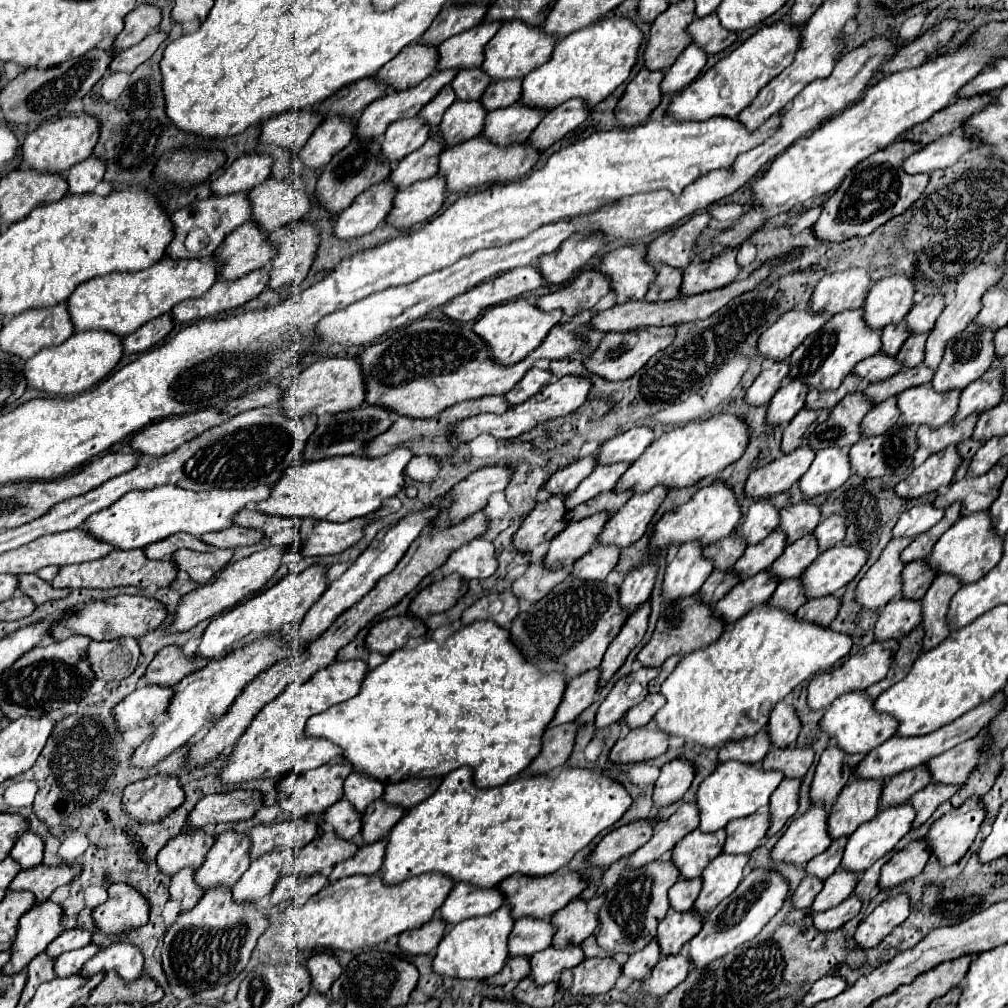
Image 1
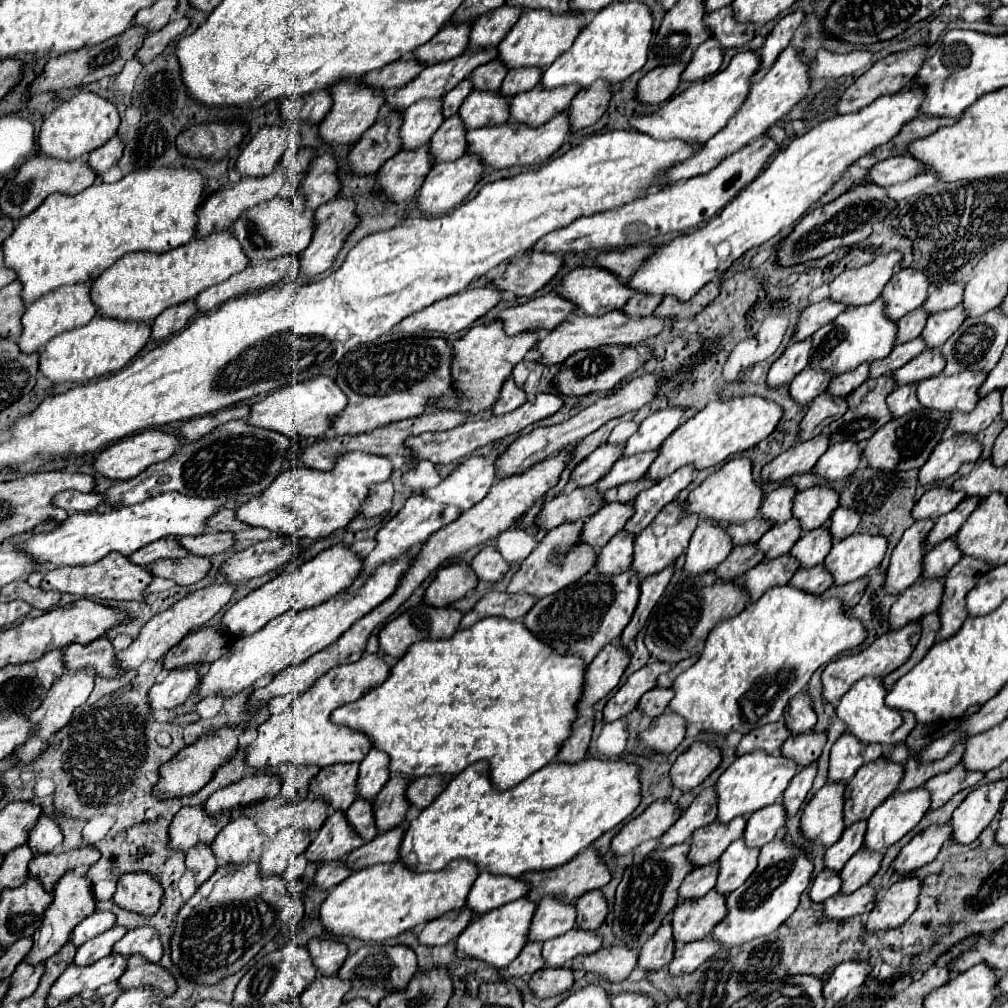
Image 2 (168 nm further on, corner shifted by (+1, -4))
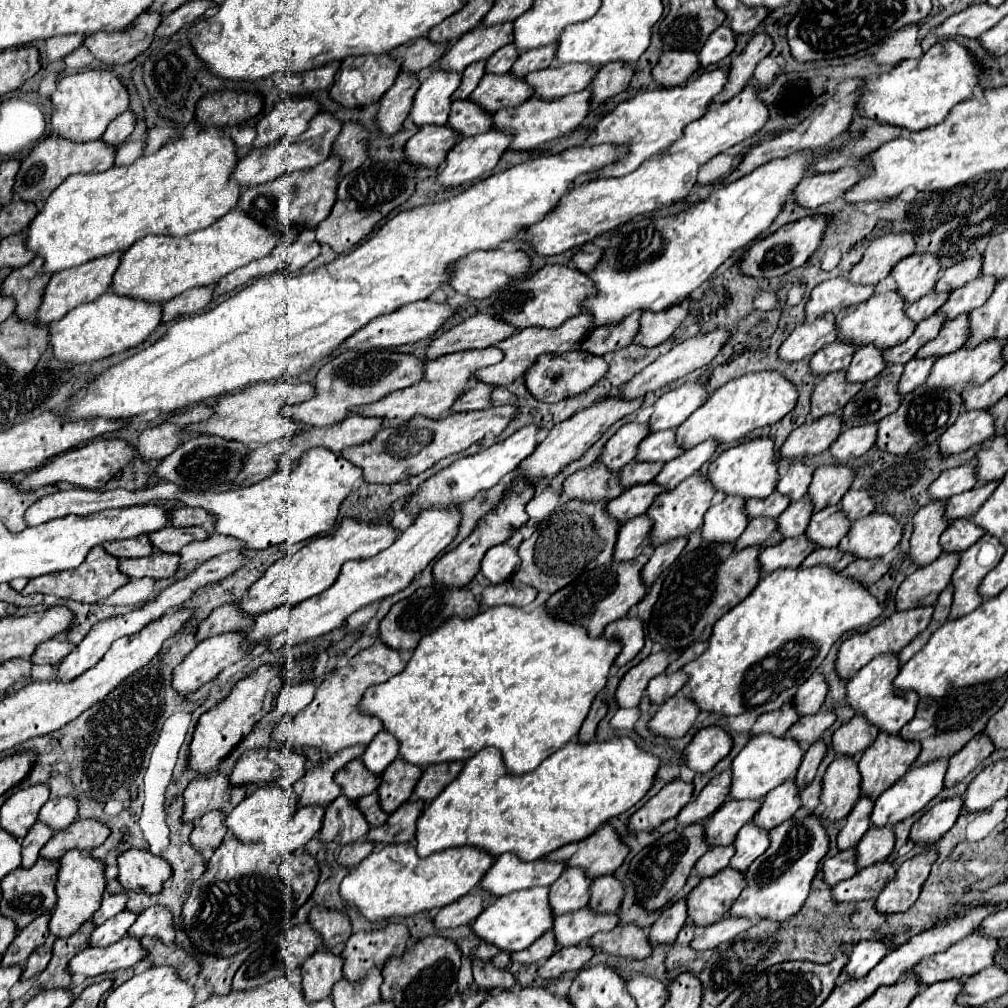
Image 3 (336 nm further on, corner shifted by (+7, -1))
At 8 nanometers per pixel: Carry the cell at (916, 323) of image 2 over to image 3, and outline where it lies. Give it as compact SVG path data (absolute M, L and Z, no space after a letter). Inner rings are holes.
M928 293L928 295L924 295L922 299L914 301L914 303L906 309L906 313L908 313L908 317L910 317L912 321L920 323L920 321L926 319L928 315L936 313L936 311L946 303L948 297L950 297L950 293Z

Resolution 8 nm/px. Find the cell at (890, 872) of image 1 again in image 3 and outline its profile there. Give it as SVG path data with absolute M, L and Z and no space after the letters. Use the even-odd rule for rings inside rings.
M950 797L932 805L912 827L910 839L918 845L936 843L948 829L954 827L960 811L964 807L962 797Z

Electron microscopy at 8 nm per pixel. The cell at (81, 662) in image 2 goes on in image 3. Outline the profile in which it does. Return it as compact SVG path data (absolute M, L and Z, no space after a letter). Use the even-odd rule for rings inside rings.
M50 639L50 641L44 641L36 647L34 655L30 657L30 661L34 665L54 665L58 661L62 661L70 651L74 649L72 643L68 641L62 641L62 639Z

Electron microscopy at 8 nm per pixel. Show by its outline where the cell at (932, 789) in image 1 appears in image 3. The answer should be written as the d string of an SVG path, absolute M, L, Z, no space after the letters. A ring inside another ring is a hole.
M978 733L970 743L966 743L966 747L962 751L958 751L954 757L950 757L944 785L952 787L958 781L962 781L976 765L980 765L986 757L990 757L990 753L994 749L996 747L994 747L992 739L986 733Z

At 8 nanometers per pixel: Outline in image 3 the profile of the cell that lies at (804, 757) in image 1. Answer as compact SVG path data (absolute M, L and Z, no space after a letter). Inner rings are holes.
M822 709L814 715L800 717L798 723L794 723L794 727L790 727L788 735L792 739L796 739L798 743L814 743L834 721L836 721L836 713Z

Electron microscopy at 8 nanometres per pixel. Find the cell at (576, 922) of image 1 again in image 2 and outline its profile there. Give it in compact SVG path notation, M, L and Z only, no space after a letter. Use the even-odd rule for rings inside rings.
M600 890L580 896L574 906L576 906L576 926L580 930L592 930L592 932L598 930L608 914L608 904Z

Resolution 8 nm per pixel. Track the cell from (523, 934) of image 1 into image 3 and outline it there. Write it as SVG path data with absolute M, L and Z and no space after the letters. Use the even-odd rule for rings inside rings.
M568 867L550 887L550 905L554 907L554 915L586 907L590 901L590 883L592 879L584 869Z

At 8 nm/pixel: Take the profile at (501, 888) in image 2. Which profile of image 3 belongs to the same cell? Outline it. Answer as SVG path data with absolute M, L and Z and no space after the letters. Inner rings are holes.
M500 855L496 863L490 867L490 871L480 881L482 889L490 891L494 897L508 895L512 891L530 889L536 885L552 885L562 871L566 869L566 863L556 863L548 859L538 859L534 863L520 861L516 855Z

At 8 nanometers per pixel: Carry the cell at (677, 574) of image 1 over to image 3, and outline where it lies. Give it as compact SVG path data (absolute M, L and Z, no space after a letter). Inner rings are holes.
M728 495L722 503L712 505L704 515L702 537L704 541L736 541L748 525L746 499L738 495Z

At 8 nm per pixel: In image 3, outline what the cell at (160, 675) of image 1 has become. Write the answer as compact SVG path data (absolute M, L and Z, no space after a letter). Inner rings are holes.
M228 603L222 607L216 607L200 625L198 625L198 641L204 641L212 635L228 633L228 631L242 631L254 627L254 617L246 615L242 609L238 609L238 603Z

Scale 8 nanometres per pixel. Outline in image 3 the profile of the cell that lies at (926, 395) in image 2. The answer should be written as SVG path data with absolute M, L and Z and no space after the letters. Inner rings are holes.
M986 339L976 347L962 347L950 355L938 357L932 367L930 387L958 387L962 383L984 383L998 369L1002 369L1004 361L1004 345L1002 339Z

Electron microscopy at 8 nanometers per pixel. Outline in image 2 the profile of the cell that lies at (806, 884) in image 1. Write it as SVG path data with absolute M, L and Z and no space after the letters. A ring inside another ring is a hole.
M822 870L822 872L816 876L816 880L812 882L812 888L810 888L810 894L808 894L808 896L810 896L812 902L820 904L820 902L824 902L826 898L838 894L838 890L840 890L840 876L838 876L838 872Z

